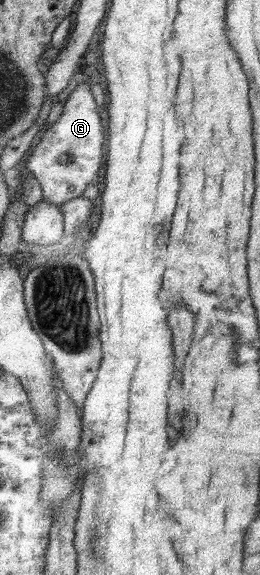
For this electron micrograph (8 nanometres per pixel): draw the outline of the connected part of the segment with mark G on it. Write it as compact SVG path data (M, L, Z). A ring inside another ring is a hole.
M85 75L84 82L65 100L62 114L42 136L40 144L30 154L25 167L34 175L42 187L42 200L60 207L60 204L84 194L90 182L97 180L102 160L104 160L104 128L102 118L96 111L90 84L96 75ZM68 154L72 160L60 164L60 156Z

